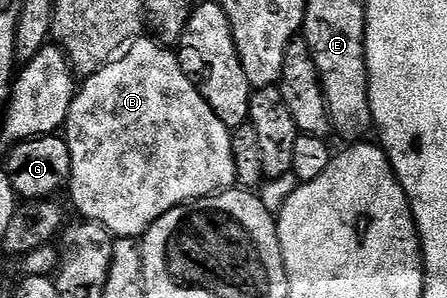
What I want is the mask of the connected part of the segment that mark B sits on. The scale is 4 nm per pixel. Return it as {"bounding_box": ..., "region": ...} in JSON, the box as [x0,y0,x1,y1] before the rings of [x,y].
{"bounding_box":[63,38,237,238],"region":[[[152,38],[138,39],[124,55],[100,68],[97,73],[88,77],[80,85],[77,97],[71,102],[71,110],[67,114],[67,122],[63,129],[63,139],[68,144],[71,154],[71,174],[69,175],[67,192],[69,191],[73,195],[73,204],[85,215],[82,217],[86,221],[103,225],[117,238],[144,237],[146,230],[163,214],[170,212],[172,208],[180,208],[182,204],[194,200],[203,200],[206,196],[215,196],[218,192],[232,189],[237,184],[232,131],[226,124],[219,122],[215,110],[211,110],[211,106],[207,106],[201,89],[194,84],[186,65],[184,63],[181,65],[173,52],[176,51],[170,50],[166,45],[158,44]]]}

